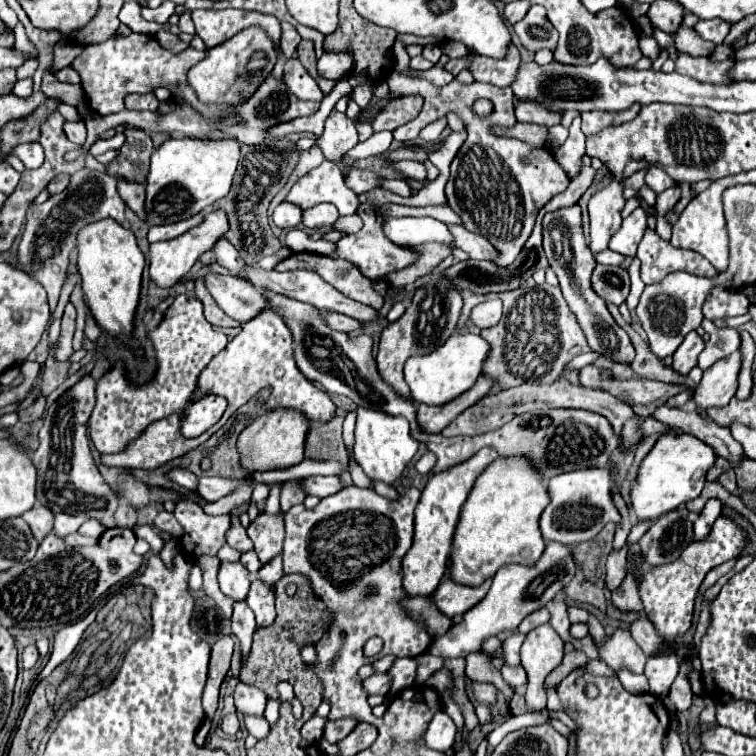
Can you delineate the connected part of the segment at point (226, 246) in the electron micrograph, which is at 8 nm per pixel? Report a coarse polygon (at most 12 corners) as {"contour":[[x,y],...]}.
{"contour":[[220,238],[214,244],[216,262],[238,274],[244,260],[238,250]]}

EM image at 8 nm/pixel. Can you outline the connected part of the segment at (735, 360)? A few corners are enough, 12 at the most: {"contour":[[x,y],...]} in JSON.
{"contour":[[740,352],[704,370],[692,402],[706,412],[736,392]]}

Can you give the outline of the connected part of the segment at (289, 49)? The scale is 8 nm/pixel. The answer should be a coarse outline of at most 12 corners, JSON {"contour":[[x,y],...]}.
{"contour":[[282,22],[282,52],[294,54],[300,34],[288,22]]}

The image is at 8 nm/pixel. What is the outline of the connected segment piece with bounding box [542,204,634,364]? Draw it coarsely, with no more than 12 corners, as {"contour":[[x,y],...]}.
{"contour":[[580,206],[548,212],[544,252],[594,352],[632,362],[628,334],[592,288]]}

